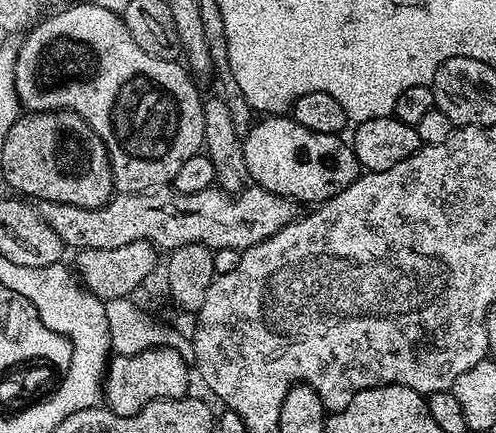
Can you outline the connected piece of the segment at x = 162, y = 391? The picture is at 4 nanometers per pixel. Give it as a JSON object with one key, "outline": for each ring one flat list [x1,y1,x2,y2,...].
{"outline":[[156,347,131,356,115,355,104,373,105,407,117,416,135,416,153,400,179,400,191,391,189,371,188,362,172,348]]}

